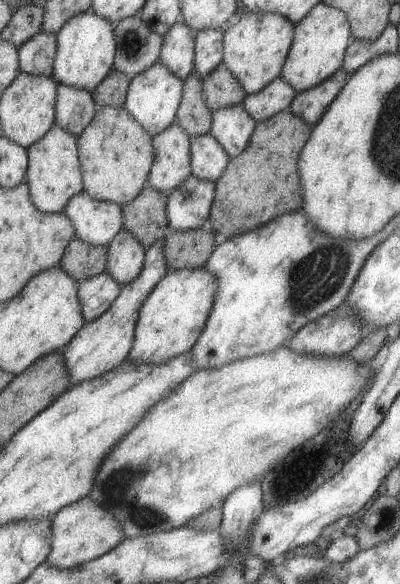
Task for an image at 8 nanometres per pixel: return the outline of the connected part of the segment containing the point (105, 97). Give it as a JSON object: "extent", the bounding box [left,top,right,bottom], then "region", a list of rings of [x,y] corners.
{"extent":[91,68,129,108],"region":[[[113,68],[110,74],[91,92],[98,108],[107,106],[124,107],[129,82],[129,78],[123,72]]]}

